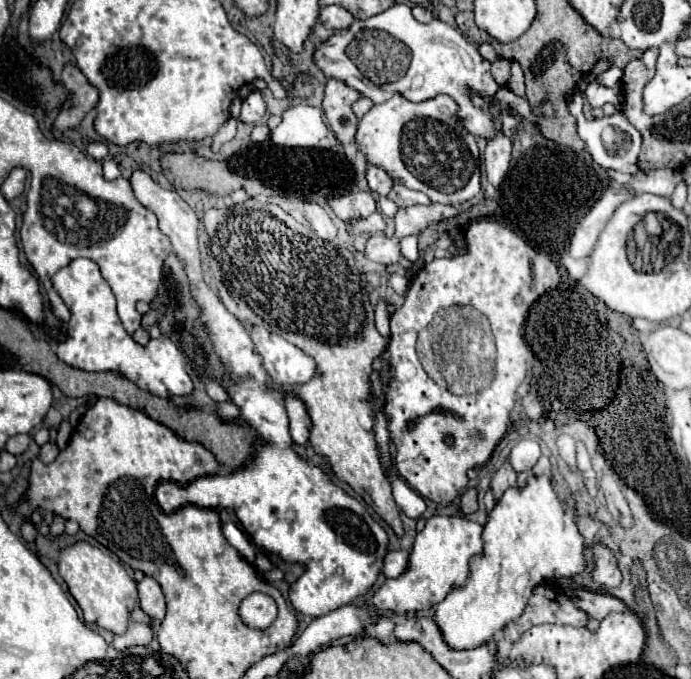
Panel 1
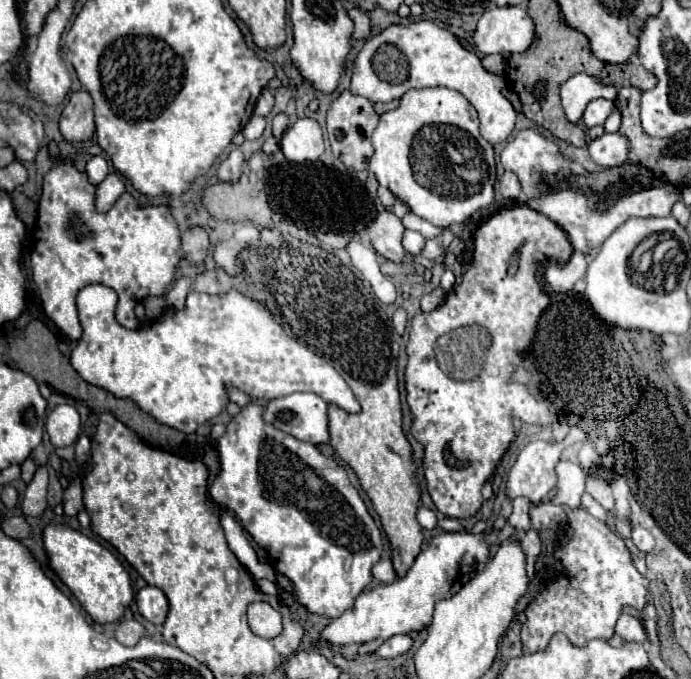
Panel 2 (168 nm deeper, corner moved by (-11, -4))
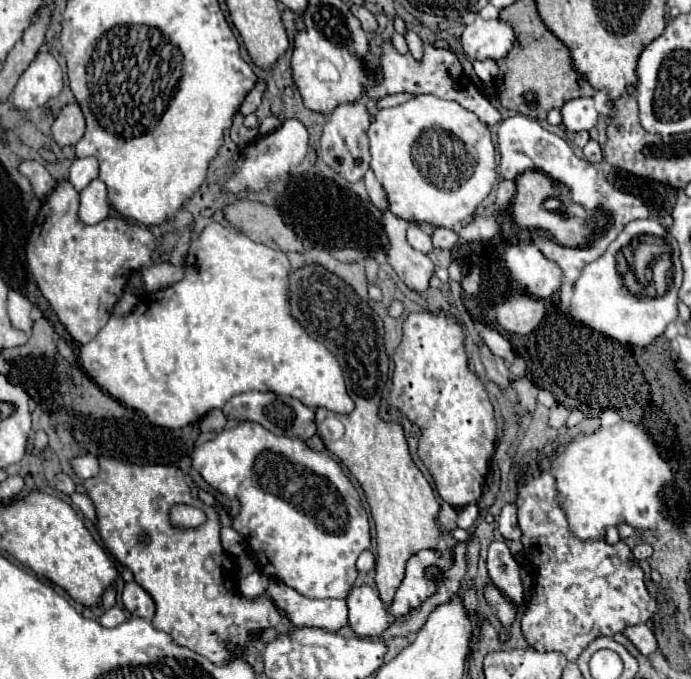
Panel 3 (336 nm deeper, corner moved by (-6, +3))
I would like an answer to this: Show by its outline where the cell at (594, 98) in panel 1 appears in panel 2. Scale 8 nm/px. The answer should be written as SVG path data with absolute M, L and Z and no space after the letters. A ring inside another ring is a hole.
M594 99L588 103L584 115L582 115L582 125L586 129L594 127L594 125L604 125L606 117L612 113L614 109L614 103L608 101L608 99Z

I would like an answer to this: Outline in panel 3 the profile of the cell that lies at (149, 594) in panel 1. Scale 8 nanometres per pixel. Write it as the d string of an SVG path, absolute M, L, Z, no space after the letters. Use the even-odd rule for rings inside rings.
M137 582L125 584L123 590L123 604L133 616L141 616L151 620L155 616L155 602L149 592L145 592Z

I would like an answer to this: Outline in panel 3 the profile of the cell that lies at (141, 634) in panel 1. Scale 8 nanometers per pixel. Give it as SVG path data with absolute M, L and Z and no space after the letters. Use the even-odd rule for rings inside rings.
M109 608L101 616L101 624L107 626L107 628L115 628L115 626L119 626L119 622L125 622L125 620L127 620L127 616L121 608Z

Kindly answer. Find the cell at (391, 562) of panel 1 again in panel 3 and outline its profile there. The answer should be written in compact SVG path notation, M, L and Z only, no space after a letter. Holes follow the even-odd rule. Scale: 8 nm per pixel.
M371 550L361 552L361 556L357 560L357 570L359 572L371 572L371 570L375 570L375 556L373 556Z

